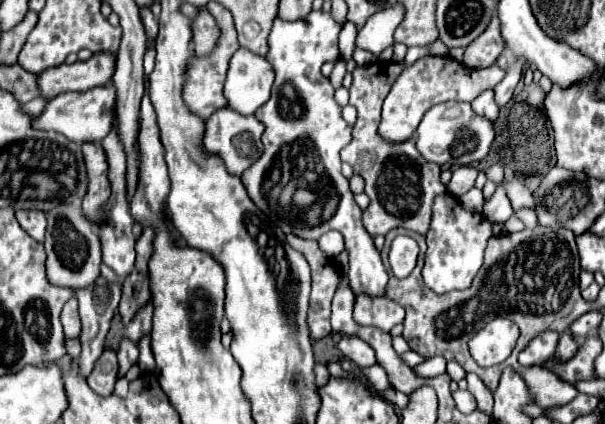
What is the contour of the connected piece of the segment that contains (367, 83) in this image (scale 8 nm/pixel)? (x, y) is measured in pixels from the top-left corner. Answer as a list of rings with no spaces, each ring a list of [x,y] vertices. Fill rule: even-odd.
[[[437,38],[430,45],[409,47],[405,62],[373,62],[367,66],[357,66],[353,70],[353,84],[349,88],[349,104],[357,108],[357,122],[353,126],[353,138],[349,146],[341,150],[341,160],[349,162],[353,170],[365,180],[365,194],[371,198],[367,210],[375,210],[375,226],[381,226],[381,236],[391,228],[403,226],[419,234],[427,234],[433,210],[433,198],[443,194],[447,188],[441,184],[441,168],[437,164],[425,162],[415,148],[415,140],[403,144],[387,144],[377,134],[377,124],[381,116],[381,106],[389,94],[393,82],[401,74],[403,67],[410,66],[426,55],[445,56],[448,47]]]

